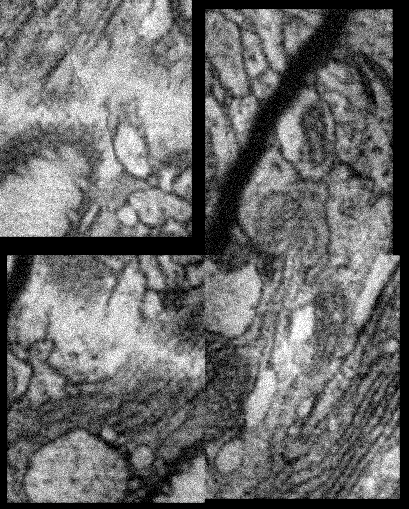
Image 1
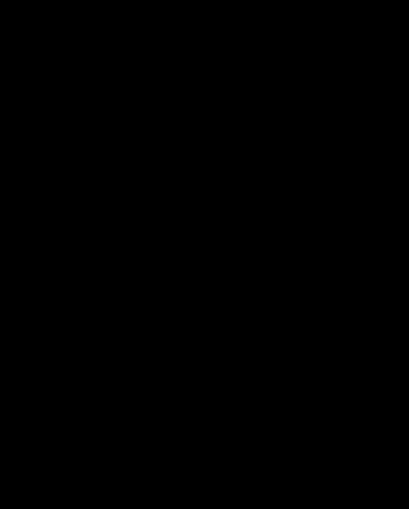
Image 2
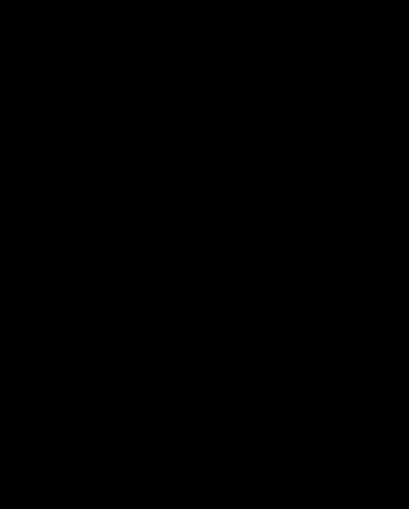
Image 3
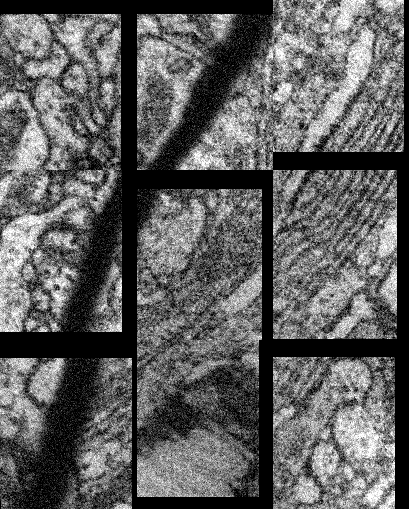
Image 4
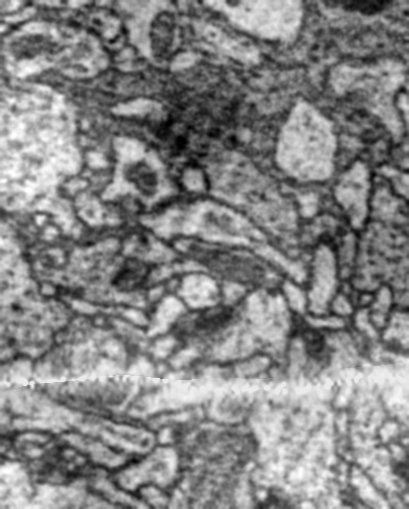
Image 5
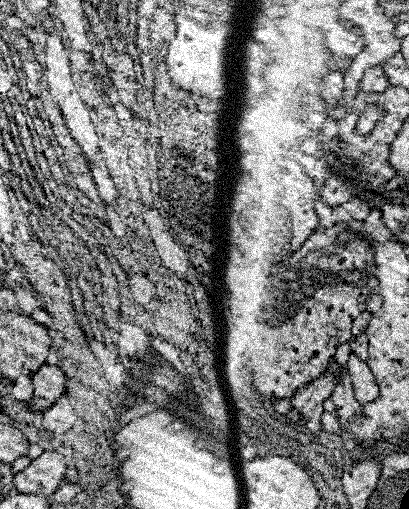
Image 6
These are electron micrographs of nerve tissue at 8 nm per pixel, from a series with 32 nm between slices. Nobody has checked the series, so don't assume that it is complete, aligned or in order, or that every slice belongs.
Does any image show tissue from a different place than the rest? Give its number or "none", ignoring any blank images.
5

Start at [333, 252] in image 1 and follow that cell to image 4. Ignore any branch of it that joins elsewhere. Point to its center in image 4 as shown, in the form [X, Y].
[169, 228]

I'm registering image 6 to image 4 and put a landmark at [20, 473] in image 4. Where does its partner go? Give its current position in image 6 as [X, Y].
[381, 472]

